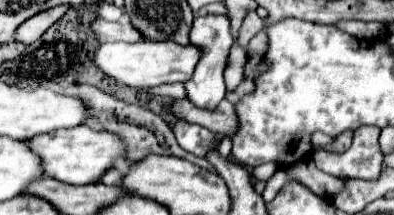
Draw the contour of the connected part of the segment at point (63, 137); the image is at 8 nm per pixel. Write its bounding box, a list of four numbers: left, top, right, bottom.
[30,125,128,185]

